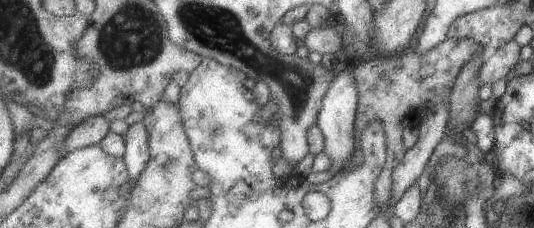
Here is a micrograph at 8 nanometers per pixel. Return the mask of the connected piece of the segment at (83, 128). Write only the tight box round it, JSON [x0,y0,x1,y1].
[62,116,111,155]

